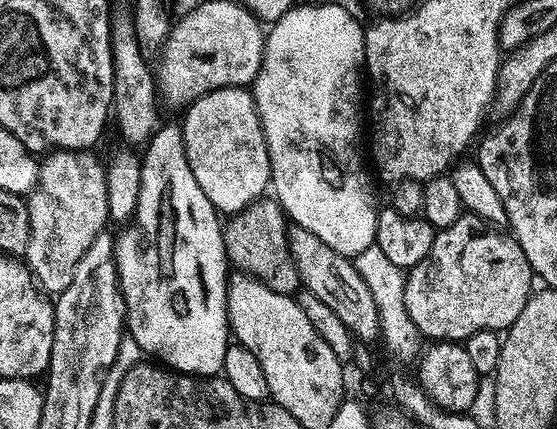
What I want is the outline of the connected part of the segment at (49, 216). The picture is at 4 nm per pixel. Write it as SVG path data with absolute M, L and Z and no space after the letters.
M65 148L44 155L37 168L34 187L26 197L29 238L25 263L48 293L60 294L73 283L85 252L99 235L108 231L107 170L104 161L99 161L95 154L91 150Z

